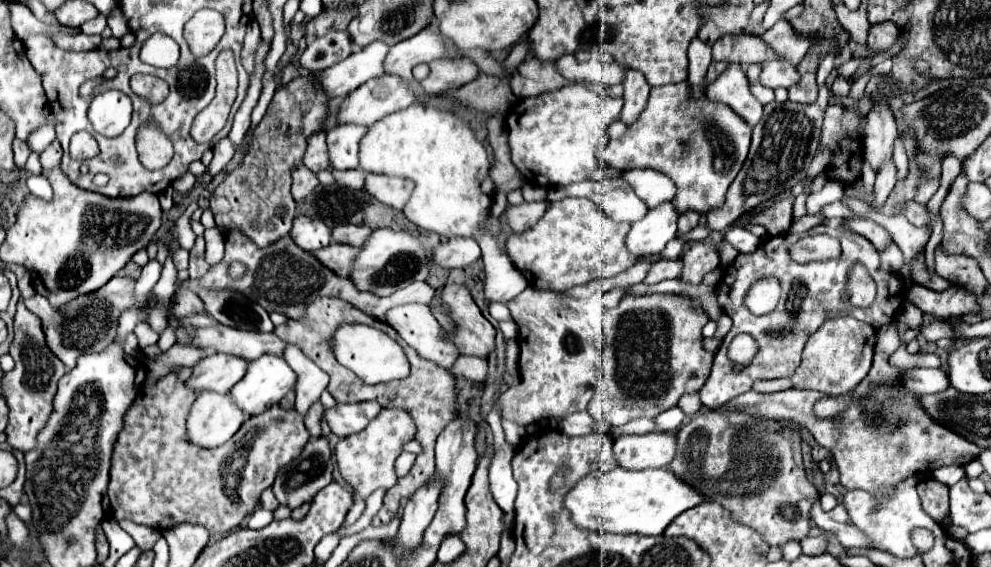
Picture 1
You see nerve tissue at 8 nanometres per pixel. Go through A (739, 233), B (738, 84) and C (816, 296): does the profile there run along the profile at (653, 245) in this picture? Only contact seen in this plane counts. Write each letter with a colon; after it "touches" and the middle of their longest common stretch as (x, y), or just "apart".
A: apart
B: apart
C: apart

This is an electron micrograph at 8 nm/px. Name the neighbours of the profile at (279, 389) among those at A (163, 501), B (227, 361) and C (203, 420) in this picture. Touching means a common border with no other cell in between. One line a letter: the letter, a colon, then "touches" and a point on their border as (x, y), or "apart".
A: touches (264, 410)
B: touches (242, 377)
C: touches (238, 406)

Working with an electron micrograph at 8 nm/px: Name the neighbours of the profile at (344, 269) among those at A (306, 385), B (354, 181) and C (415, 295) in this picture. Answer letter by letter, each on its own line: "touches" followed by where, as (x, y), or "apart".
A: apart
B: apart
C: touches (327, 267)

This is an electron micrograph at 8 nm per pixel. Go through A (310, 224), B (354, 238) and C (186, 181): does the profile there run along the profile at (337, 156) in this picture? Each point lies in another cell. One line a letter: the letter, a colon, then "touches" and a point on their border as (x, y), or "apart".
A: apart
B: apart
C: apart

